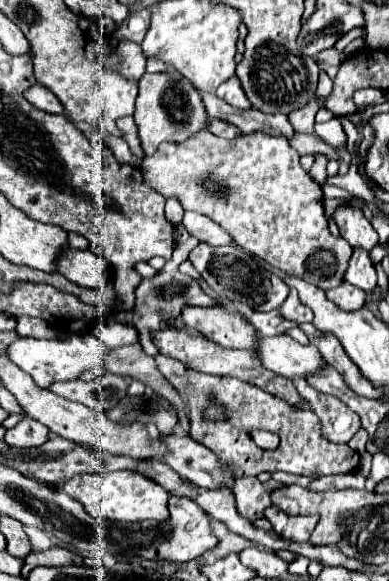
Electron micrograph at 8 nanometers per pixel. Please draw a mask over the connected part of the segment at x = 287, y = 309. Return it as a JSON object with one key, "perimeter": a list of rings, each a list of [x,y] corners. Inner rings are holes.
{"perimeter":[[[290,290],[290,296],[288,296],[286,302],[280,306],[280,314],[282,314],[286,320],[292,320],[292,322],[296,322],[296,324],[312,322],[312,310],[300,302],[296,290]]]}

